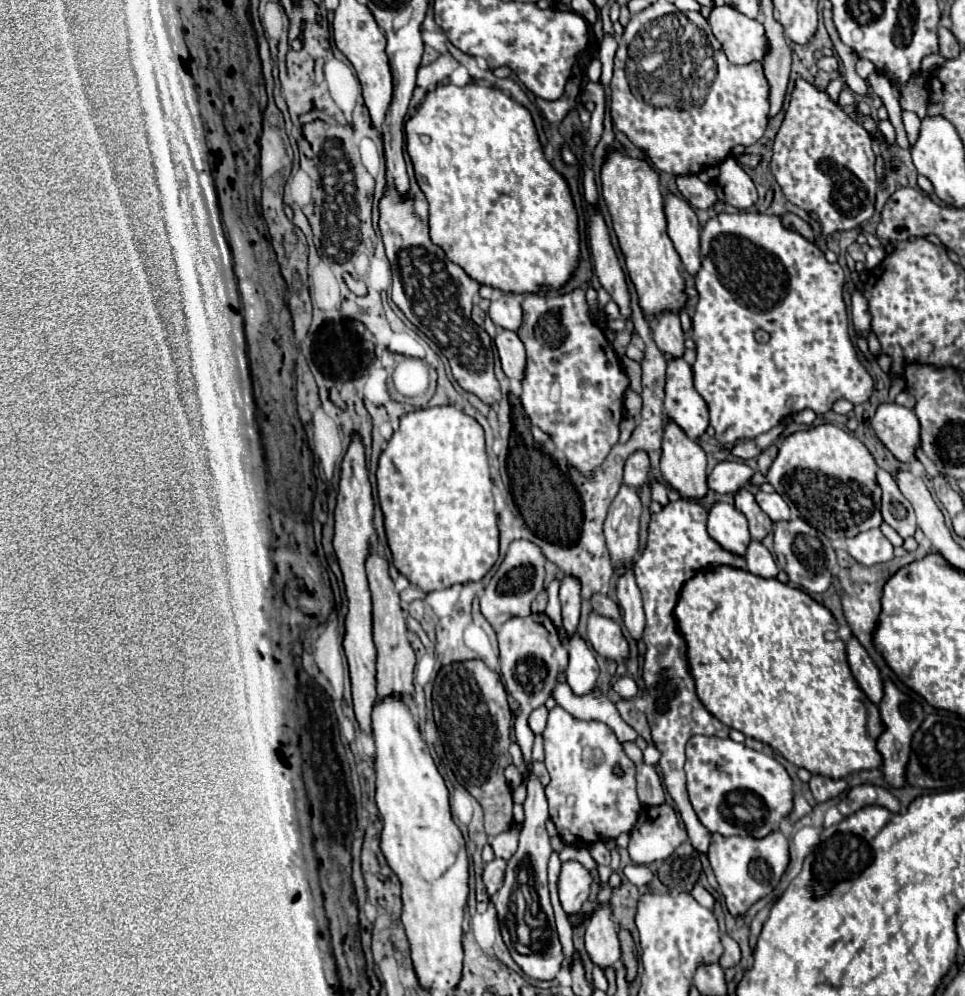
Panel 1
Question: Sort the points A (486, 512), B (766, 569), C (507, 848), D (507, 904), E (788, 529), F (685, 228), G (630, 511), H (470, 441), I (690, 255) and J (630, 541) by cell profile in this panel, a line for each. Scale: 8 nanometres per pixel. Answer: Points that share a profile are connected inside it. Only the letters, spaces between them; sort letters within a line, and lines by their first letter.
A H
B
C
D
E
F I
G J

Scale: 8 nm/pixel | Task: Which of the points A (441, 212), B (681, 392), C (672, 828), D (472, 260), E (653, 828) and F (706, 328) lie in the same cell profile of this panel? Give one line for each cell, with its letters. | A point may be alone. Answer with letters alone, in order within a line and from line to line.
A D
B
C E
F

